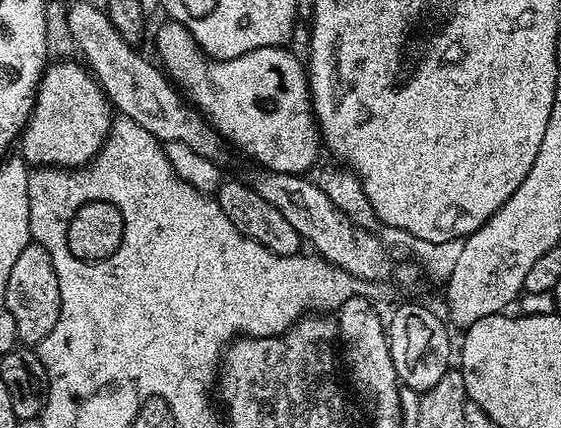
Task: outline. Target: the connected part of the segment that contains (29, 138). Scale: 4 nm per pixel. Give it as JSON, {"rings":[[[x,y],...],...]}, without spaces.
{"rings":[[[79,61],[55,62],[45,69],[36,86],[36,103],[18,139],[18,150],[20,146],[19,153],[32,168],[87,166],[108,138],[114,107],[100,83]]]}

